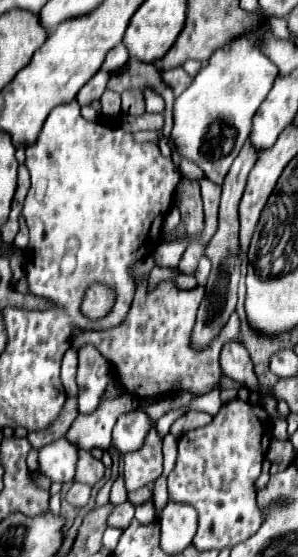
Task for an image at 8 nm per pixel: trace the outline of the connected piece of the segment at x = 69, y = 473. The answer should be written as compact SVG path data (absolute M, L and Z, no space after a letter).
M59 438L39 450L41 472L49 476L53 482L73 482L75 466L77 466L79 448L71 444L67 438Z

